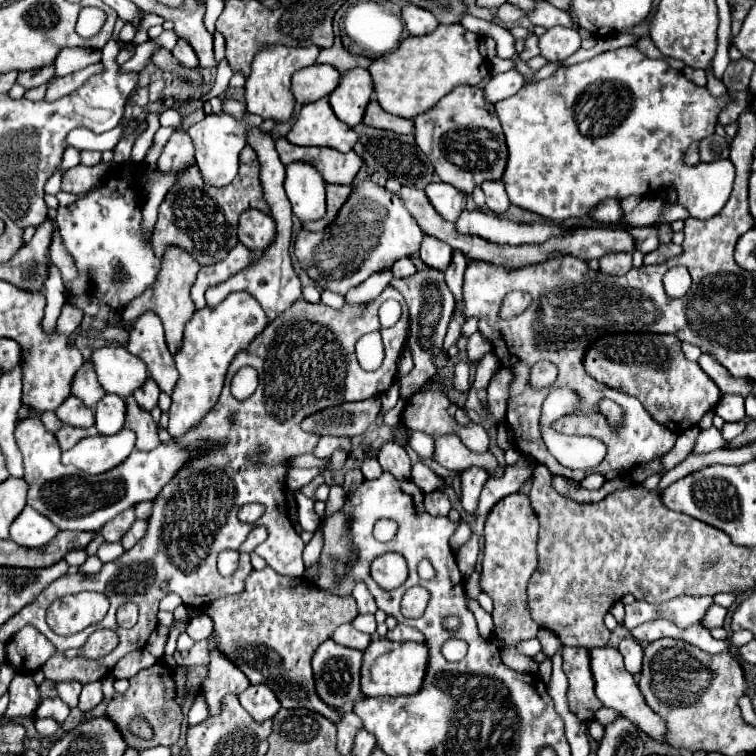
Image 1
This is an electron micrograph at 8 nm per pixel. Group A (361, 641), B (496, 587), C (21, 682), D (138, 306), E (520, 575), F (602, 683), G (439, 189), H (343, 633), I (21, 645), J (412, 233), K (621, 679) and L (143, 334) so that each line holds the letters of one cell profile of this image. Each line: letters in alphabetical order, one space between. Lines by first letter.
A H
B E
C
D
F K
G
I
J
L

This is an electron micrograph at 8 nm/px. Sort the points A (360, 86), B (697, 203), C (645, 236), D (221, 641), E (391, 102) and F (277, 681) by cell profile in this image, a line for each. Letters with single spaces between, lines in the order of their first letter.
A
B
C
D F
E

